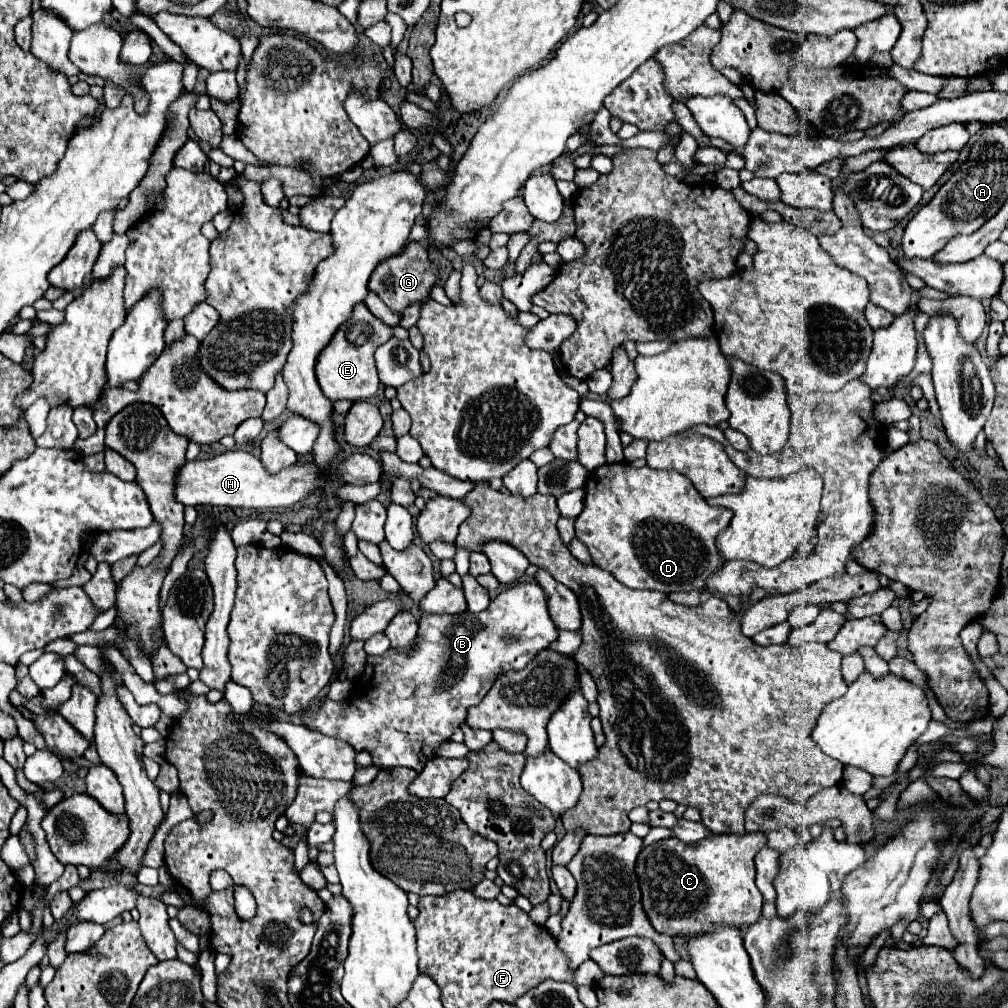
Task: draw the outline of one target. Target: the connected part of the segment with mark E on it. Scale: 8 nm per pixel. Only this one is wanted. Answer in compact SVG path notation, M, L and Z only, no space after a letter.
M359 303L353 309L351 319L339 327L339 331L333 335L333 341L321 351L317 359L315 373L325 397L329 397L331 401L345 399L351 403L375 397L379 389L379 377L377 377L373 353L379 345L387 343L391 337L393 337L391 327L381 323L377 317L371 315L371 311L365 305Z

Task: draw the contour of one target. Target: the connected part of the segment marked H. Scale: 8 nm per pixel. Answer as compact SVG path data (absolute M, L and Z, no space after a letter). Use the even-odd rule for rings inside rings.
M231 449L221 455L209 459L193 459L185 461L177 471L175 481L175 497L179 503L189 507L247 507L247 509L277 509L291 507L293 503L305 499L311 491L325 487L325 479L317 477L317 467L313 461L297 463L281 473L267 473L257 457L247 451Z

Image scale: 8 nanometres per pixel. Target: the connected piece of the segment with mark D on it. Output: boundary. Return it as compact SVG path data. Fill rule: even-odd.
M605 463L589 473L585 507L575 521L575 533L587 545L593 563L611 571L627 587L663 593L701 591L713 569L723 565L715 539L731 519L731 509L709 507L693 483L677 471Z

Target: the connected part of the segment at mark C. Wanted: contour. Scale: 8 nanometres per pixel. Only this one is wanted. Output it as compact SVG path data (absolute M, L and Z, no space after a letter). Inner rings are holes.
M765 833L715 835L705 841L683 843L677 837L643 847L635 873L643 893L643 909L657 933L701 935L719 925L743 927L761 919L763 897L755 885L755 853L767 845Z

